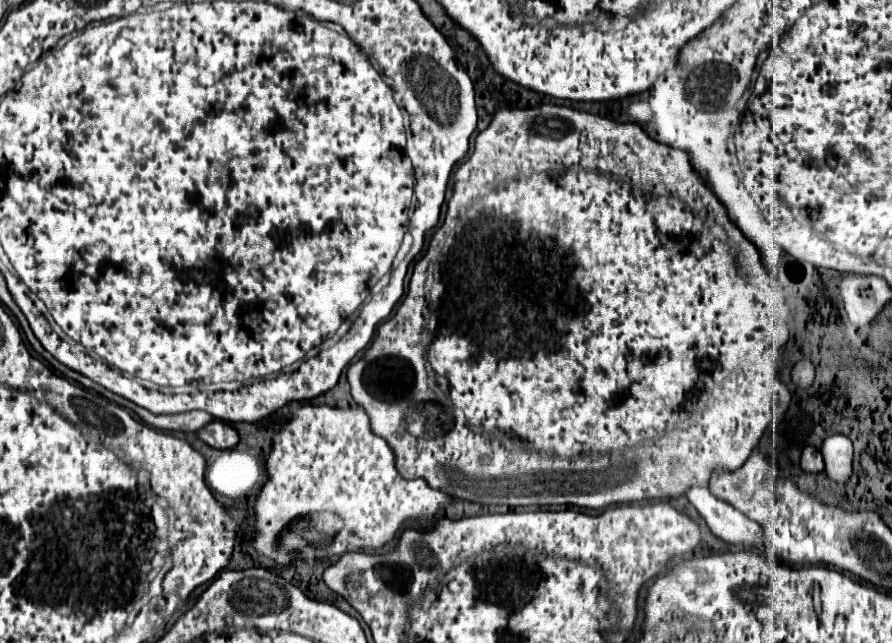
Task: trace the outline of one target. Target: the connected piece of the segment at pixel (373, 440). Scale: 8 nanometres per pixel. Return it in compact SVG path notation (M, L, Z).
M290 405L290 419L272 437L266 471L268 481L260 487L252 505L252 545L260 555L280 565L288 565L290 555L276 547L278 537L296 517L309 518L309 514L326 512L326 525L337 529L332 539L338 535L330 542L332 545L316 549L316 556L324 558L354 551L378 551L394 541L406 525L428 529L442 509L458 501L446 491L430 487L424 479L404 479L396 469L392 447L372 433L370 419L360 405L346 409Z

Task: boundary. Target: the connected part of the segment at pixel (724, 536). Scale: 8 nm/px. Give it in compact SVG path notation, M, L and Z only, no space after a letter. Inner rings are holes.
M694 485L686 491L688 501L698 509L702 519L708 523L712 533L726 543L736 545L762 545L762 529L756 521L748 519L736 507L728 505L728 501L720 501L710 487Z

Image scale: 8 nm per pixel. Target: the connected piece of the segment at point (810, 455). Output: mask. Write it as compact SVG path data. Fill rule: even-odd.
M812 445L804 447L804 451L802 451L802 469L810 471L810 473L816 473L816 471L824 469L822 453L816 447L812 447Z

